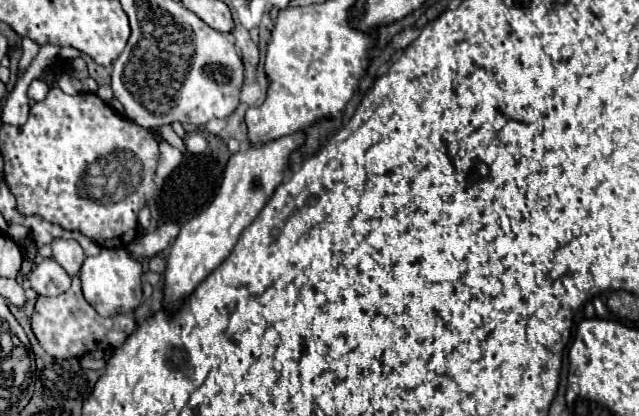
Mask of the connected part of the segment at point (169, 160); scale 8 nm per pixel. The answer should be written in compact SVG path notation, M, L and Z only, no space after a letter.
M160 141L160 161L158 161L158 169L156 169L156 177L158 179L166 179L176 165L182 161L182 153L178 149L174 149L170 143Z

